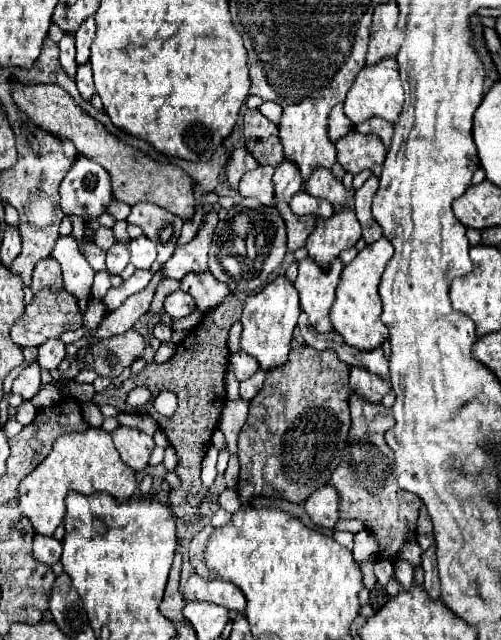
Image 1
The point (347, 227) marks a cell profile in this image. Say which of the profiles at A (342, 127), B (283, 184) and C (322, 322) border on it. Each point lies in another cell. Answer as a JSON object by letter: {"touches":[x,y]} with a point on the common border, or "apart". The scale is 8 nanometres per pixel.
{"A":"apart","B":"apart","C":{"touches":[320,263]}}

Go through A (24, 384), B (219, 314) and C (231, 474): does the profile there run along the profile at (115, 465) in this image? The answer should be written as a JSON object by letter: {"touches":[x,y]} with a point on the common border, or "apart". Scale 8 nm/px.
{"A":"apart","B":"apart","C":"apart"}

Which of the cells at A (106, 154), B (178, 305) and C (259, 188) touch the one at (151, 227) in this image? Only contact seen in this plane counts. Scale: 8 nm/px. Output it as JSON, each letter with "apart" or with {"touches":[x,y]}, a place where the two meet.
{"A":{"touches":[160,207]},"B":"apart","C":"apart"}

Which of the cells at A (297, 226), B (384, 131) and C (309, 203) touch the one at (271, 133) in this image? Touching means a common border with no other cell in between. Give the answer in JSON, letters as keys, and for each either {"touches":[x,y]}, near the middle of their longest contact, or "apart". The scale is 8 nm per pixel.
{"A":"apart","B":"apart","C":"apart"}

